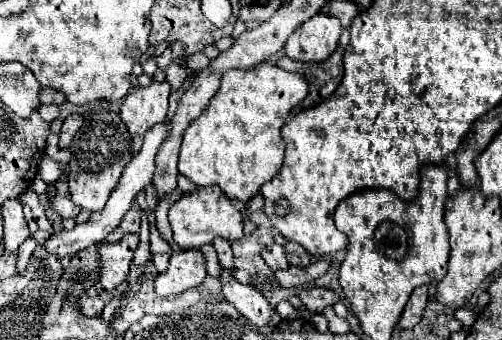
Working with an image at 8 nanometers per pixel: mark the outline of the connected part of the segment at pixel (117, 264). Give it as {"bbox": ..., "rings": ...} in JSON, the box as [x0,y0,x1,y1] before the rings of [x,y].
{"bbox":[99,234,139,290],"rings":[[[125,234],[117,242],[99,242],[99,262],[101,262],[101,288],[113,290],[117,284],[125,282],[129,274],[129,262],[133,250],[139,244],[137,234]]]}

